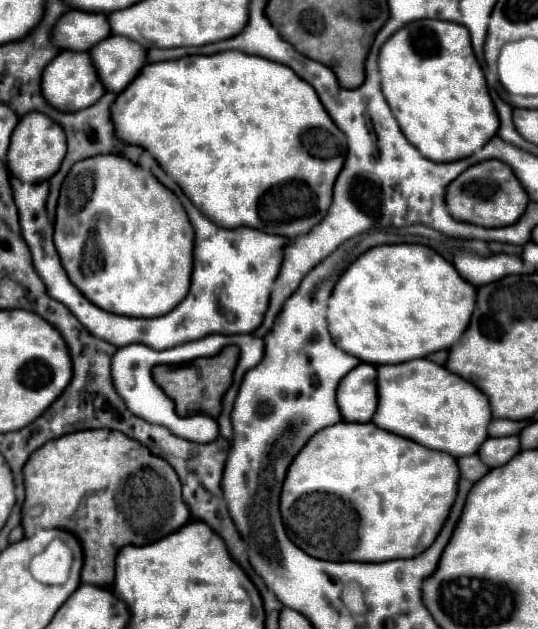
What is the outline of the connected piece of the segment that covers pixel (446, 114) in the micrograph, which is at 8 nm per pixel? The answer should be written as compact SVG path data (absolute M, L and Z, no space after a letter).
M423 19L409 23L407 27L399 29L393 37L389 37L389 41L381 47L379 73L383 95L391 111L395 113L401 131L427 159L437 163L465 159L497 135L499 115L489 97L483 69L473 55L467 27L439 19Z

